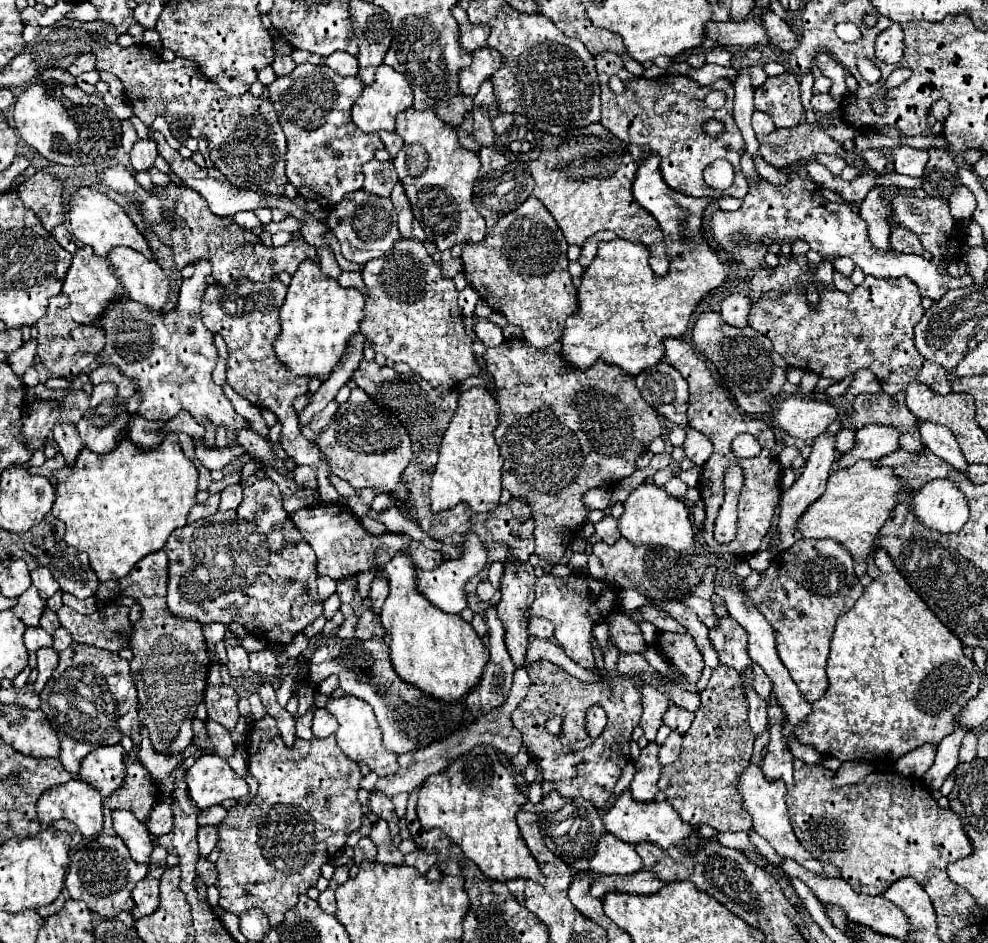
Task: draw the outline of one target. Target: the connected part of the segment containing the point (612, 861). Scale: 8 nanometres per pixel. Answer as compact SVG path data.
M611 833L601 835L595 855L589 859L591 873L601 875L629 875L643 869L641 857L635 855L635 847L619 841Z

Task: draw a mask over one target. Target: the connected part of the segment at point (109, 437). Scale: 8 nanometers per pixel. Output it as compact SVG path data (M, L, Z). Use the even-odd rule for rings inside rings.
M101 383L93 389L93 409L77 423L77 431L87 449L107 453L119 443L119 435L127 429L125 399L117 397L115 385Z

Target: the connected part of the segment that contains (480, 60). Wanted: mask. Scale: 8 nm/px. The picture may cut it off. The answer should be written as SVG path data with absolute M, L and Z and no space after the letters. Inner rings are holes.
M481 47L471 55L473 55L473 63L463 71L459 71L459 89L463 91L463 95L469 95L469 97L473 97L479 85L485 79L489 79L493 71L501 67L501 55L491 47Z

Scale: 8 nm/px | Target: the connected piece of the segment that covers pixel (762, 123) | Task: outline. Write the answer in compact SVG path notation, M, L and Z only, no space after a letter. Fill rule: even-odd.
M753 111L753 131L757 135L767 135L771 131L775 131L775 125L771 121L771 117L763 111Z

